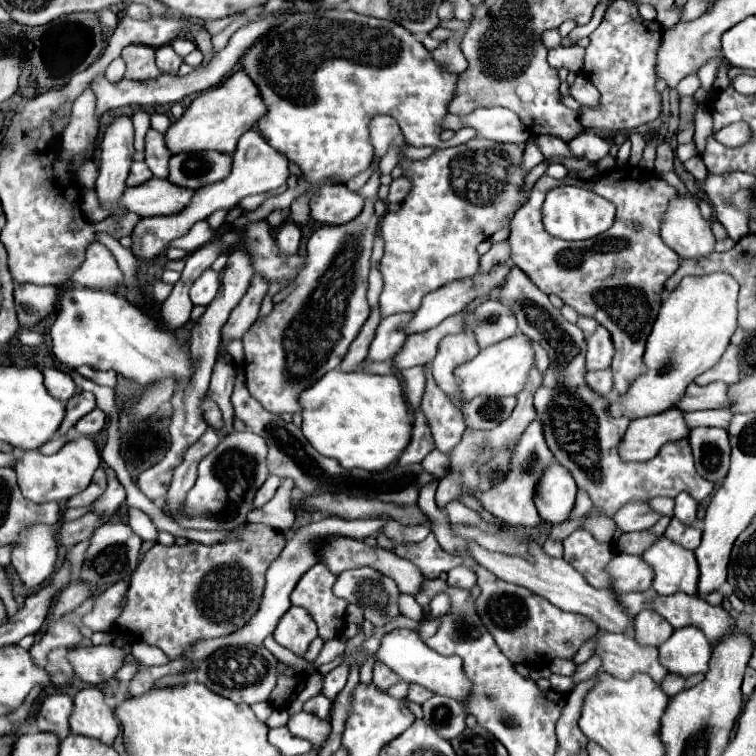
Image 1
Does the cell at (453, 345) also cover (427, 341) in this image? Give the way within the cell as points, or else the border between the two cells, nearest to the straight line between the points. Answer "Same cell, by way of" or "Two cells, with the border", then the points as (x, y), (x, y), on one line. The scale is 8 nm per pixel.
Two cells, with the border (431, 363), (434, 361), (435, 355), (437, 354), (439, 343), (446, 336), (461, 334), (466, 331), (464, 315)

